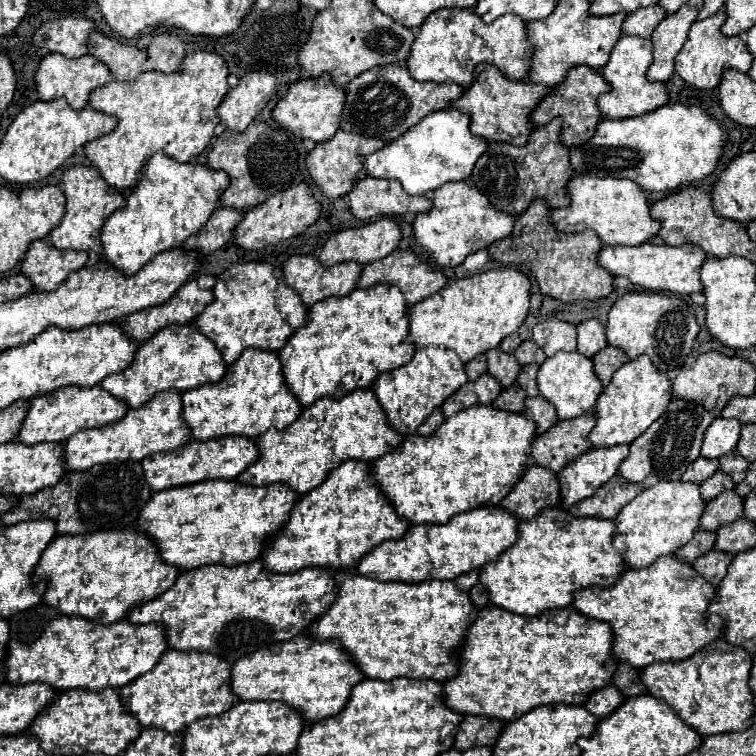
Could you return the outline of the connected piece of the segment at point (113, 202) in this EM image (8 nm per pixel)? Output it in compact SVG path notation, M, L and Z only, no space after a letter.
M84 164L70 166L68 170L64 170L60 186L66 196L66 212L60 220L60 226L52 228L52 232L48 234L50 244L56 246L58 250L74 248L74 250L100 254L100 228L114 210L124 206L124 194L118 192L116 196L116 192L100 176L100 172L94 166L84 166Z

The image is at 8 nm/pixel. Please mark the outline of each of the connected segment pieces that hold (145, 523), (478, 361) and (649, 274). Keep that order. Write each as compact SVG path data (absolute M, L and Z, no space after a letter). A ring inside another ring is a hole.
M204 480L152 494L134 528L152 538L166 564L180 570L204 564L236 566L260 556L264 542L288 520L296 500L298 494L280 483L250 486L236 480Z
M482 354L482 356L474 358L472 362L466 362L464 370L466 370L468 380L476 380L480 374L484 374L484 372L486 372L486 356Z
M640 244L640 246L604 246L598 252L598 264L604 266L612 276L624 276L630 284L646 288L650 292L672 292L672 294L692 294L700 292L700 266L706 254L694 246L666 246L666 244Z

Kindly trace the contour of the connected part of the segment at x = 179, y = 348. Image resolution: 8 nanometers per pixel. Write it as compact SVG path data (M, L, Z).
M172 324L140 344L134 360L118 374L110 374L100 382L100 388L126 402L128 408L138 408L156 392L178 390L186 392L206 382L218 382L226 372L226 362L220 358L216 346L190 324Z

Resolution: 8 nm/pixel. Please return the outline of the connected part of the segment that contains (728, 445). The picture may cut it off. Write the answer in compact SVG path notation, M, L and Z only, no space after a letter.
M718 416L708 430L704 432L704 442L700 448L702 458L720 458L736 448L736 442L740 438L742 424L738 420L726 420Z

